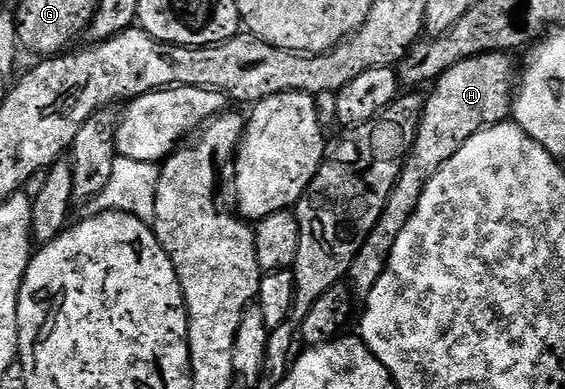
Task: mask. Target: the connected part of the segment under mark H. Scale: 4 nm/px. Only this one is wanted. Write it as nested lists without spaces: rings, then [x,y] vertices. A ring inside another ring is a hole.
[[[483,52],[481,56],[466,58],[450,66],[446,74],[431,85],[432,93],[427,93],[416,141],[404,160],[398,182],[394,182],[394,190],[390,190],[382,218],[374,222],[374,230],[370,230],[366,242],[362,242],[362,250],[358,250],[358,258],[354,258],[348,271],[346,280],[353,297],[367,298],[376,285],[376,279],[384,273],[394,242],[402,226],[406,226],[414,214],[428,180],[434,178],[441,166],[454,158],[454,154],[458,154],[458,150],[467,140],[474,138],[474,134],[509,119],[514,99],[512,58],[507,52]]]

